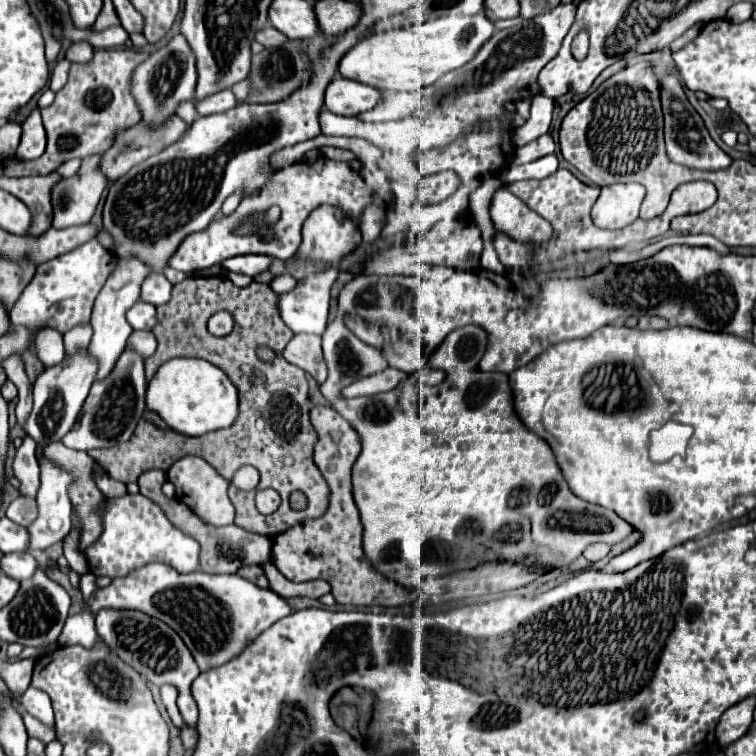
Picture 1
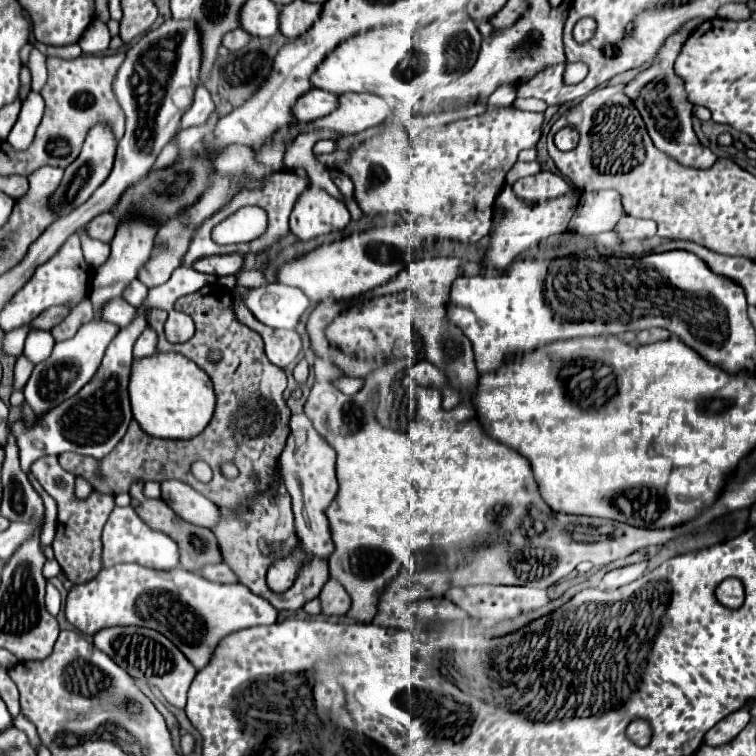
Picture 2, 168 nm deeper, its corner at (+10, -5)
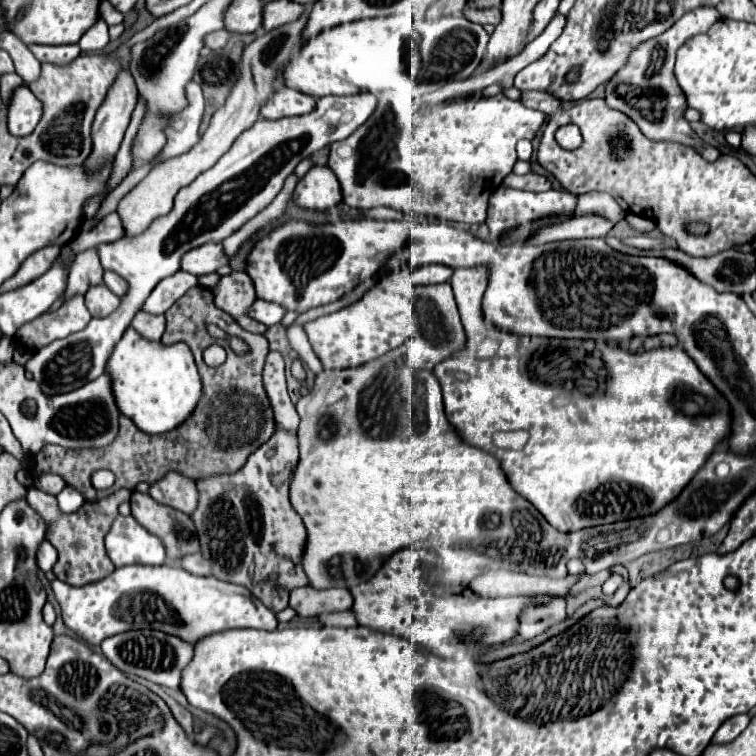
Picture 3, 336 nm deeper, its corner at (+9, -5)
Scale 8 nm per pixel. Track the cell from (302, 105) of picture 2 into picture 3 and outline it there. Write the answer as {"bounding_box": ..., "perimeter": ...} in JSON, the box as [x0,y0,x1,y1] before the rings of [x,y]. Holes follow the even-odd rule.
{"bounding_box":[261,88,317,120],"perimeter":[[[279,88],[273,98],[261,108],[261,116],[267,120],[277,120],[283,116],[303,116],[317,106],[317,100],[293,88]]]}

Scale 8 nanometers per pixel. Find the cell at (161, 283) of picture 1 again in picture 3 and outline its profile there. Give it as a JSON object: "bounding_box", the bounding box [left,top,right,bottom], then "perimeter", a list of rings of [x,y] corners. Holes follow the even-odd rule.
{"bounding_box":[103,272,129,296],"perimeter":[[[105,272],[103,282],[105,282],[105,286],[107,286],[111,292],[115,292],[117,296],[123,296],[123,294],[129,290],[129,284],[127,284],[121,276],[117,276],[115,272]]]}

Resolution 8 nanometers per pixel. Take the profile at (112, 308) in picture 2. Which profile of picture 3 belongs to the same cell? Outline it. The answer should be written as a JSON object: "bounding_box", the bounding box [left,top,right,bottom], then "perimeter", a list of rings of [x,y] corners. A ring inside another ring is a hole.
{"bounding_box":[85,284,121,316],"perimeter":[[[103,284],[89,288],[85,294],[85,304],[93,316],[113,314],[113,310],[117,310],[117,306],[119,306],[119,300],[121,298],[117,298],[113,292],[109,292],[107,286],[103,286]]]}

